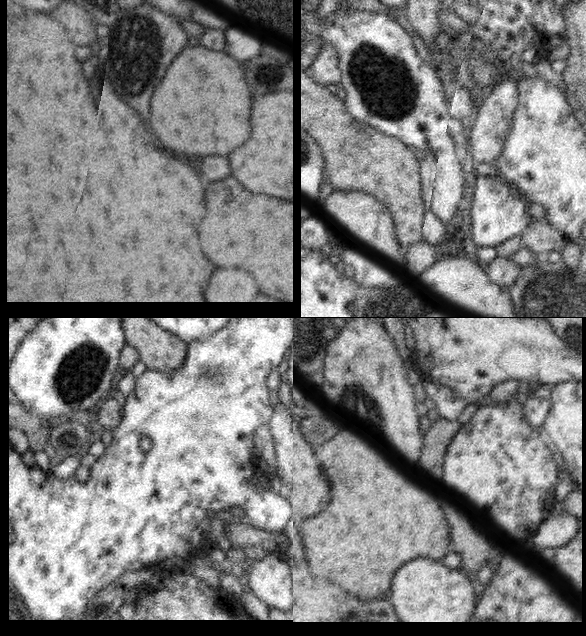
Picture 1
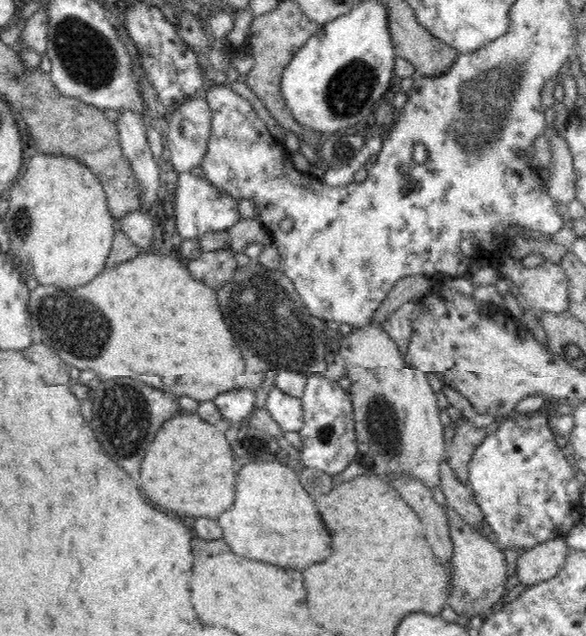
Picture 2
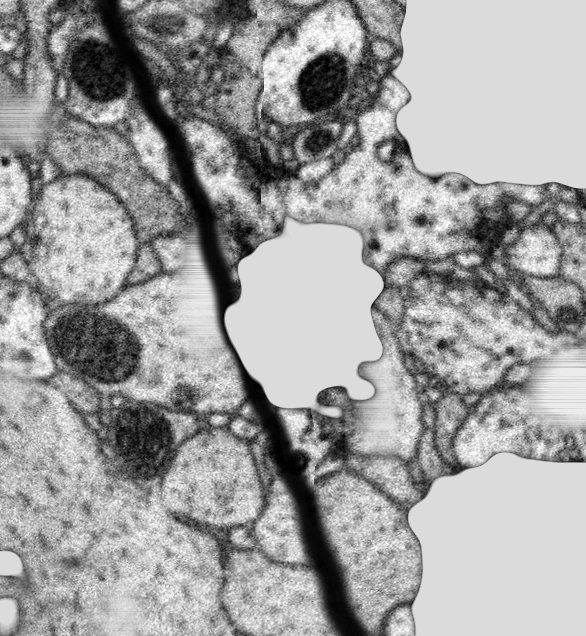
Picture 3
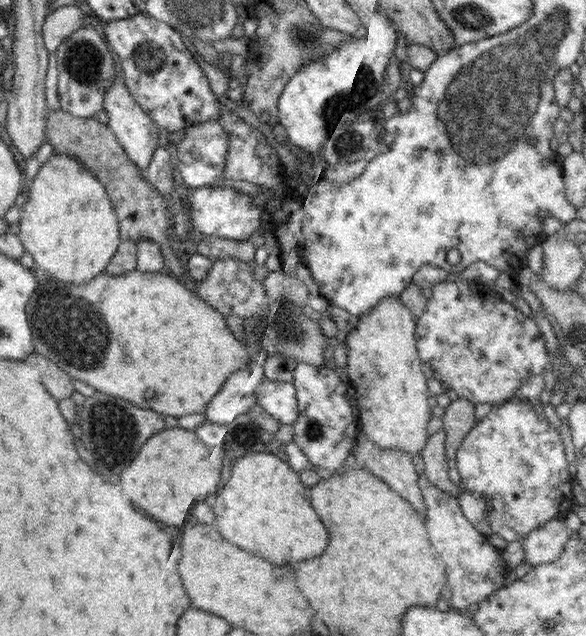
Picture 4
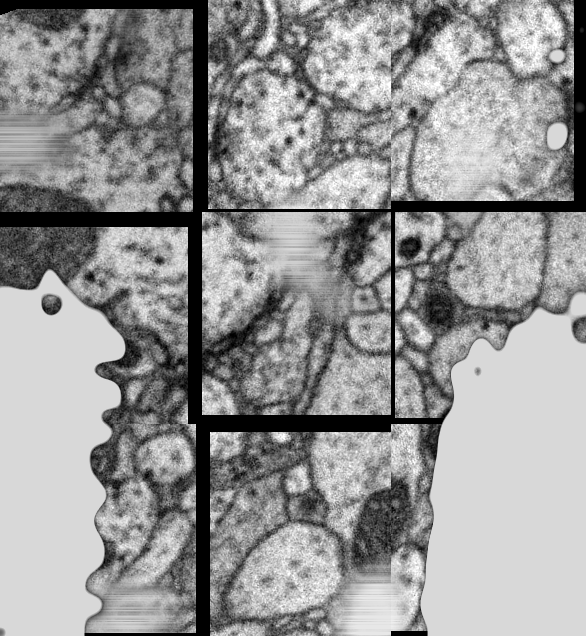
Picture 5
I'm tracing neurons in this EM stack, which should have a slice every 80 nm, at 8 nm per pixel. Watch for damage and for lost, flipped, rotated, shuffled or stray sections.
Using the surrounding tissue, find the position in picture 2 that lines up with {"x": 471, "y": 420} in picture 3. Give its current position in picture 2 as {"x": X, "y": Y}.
{"x": 485, "y": 443}

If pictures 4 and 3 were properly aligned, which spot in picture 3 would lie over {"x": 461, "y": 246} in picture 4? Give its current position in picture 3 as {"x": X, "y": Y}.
{"x": 433, "y": 239}

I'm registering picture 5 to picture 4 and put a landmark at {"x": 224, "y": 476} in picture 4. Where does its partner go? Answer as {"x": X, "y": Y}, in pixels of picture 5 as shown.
{"x": 483, "y": 311}

